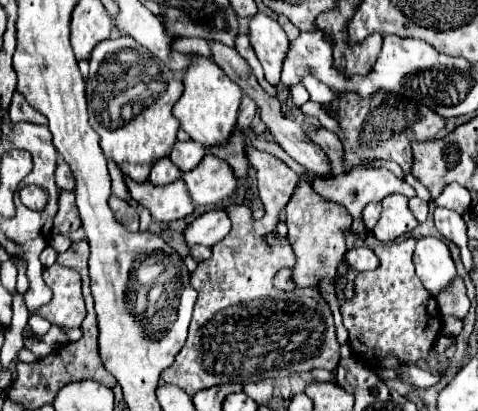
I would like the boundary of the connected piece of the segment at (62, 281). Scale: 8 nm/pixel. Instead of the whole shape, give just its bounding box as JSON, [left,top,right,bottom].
[35,263,85,327]

